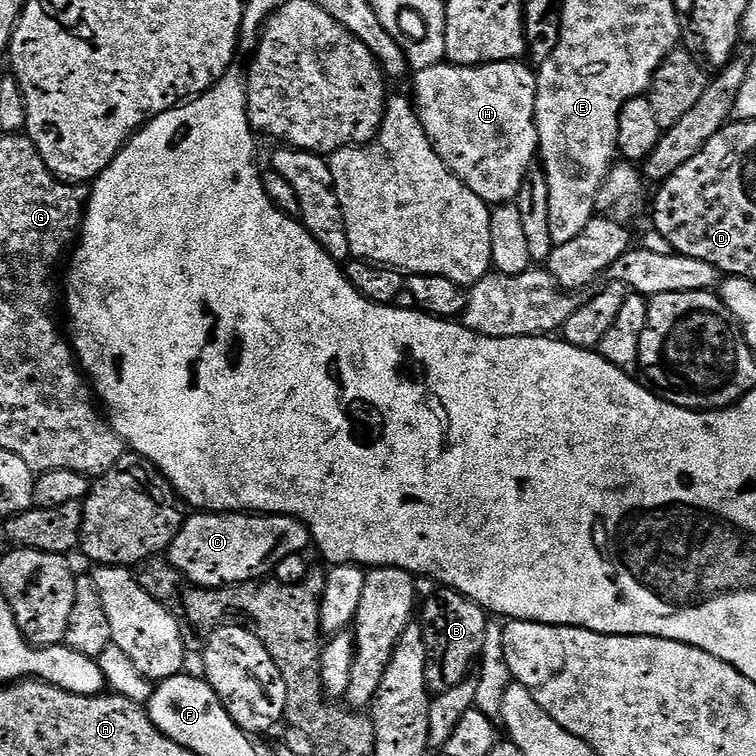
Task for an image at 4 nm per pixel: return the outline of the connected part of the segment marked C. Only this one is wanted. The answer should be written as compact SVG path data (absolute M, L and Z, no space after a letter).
M197 511L184 521L182 530L166 553L167 563L178 569L189 583L199 588L231 588L234 584L251 584L267 577L286 558L307 553L313 543L312 533L303 520L295 516L273 516L251 512L206 512Z

